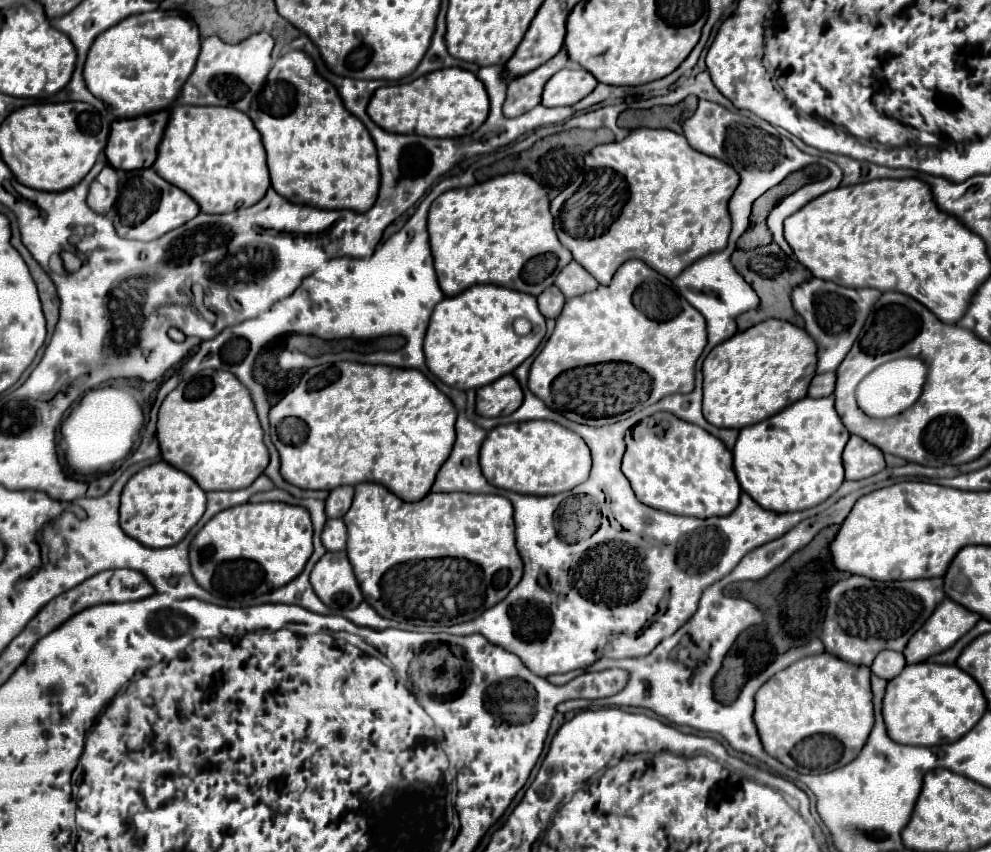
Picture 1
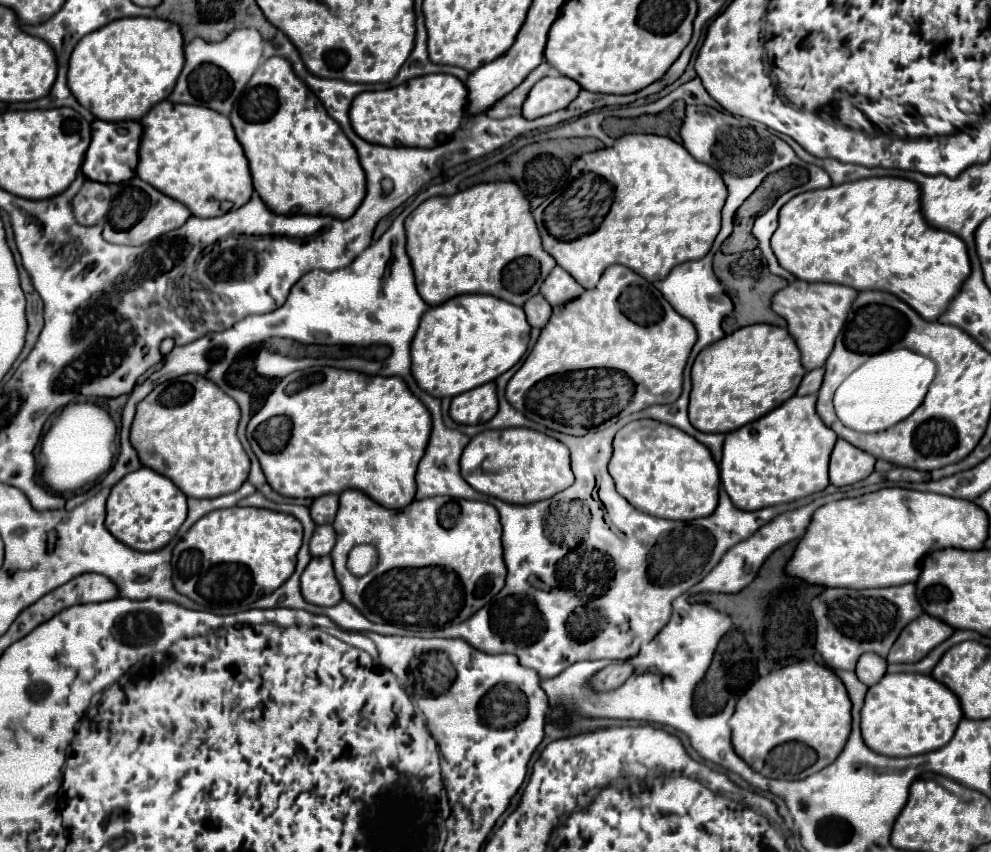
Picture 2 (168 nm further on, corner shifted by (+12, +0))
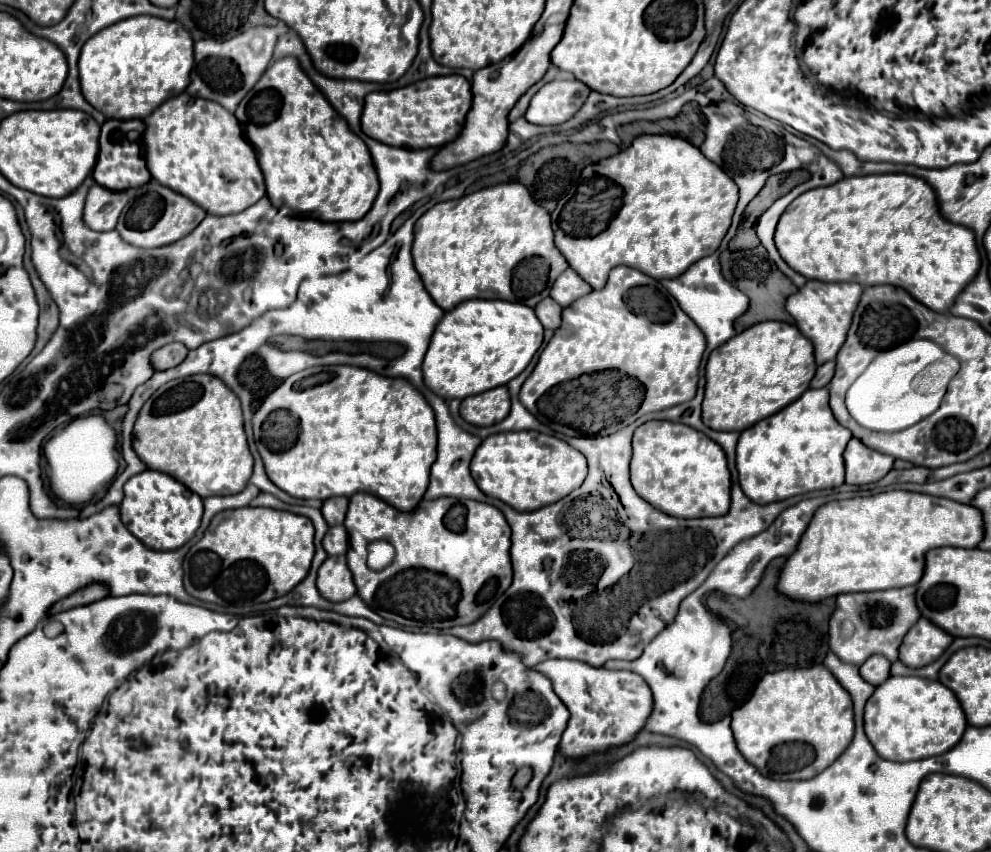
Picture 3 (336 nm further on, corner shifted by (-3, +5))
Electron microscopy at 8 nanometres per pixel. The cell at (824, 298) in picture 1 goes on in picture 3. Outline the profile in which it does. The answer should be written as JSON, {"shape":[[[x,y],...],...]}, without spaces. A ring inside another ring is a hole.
{"shape":[[[807,281],[795,295],[787,299],[785,309],[795,319],[797,329],[813,343],[817,365],[823,365],[825,361],[835,359],[851,327],[851,317],[853,317],[853,311],[857,309],[861,293],[863,293],[863,287],[859,283]],[[817,357],[827,357],[827,359],[817,359]]]}

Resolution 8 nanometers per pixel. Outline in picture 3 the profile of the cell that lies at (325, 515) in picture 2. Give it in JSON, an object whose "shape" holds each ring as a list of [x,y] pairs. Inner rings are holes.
{"shape":[[[331,497],[331,499],[327,499],[323,503],[321,513],[323,513],[323,517],[325,517],[325,521],[327,521],[329,527],[331,525],[341,525],[345,521],[347,505],[349,505],[347,497]]]}

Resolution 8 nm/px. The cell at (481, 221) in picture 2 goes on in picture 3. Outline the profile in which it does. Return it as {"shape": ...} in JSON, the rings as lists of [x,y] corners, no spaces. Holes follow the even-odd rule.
{"shape":[[[501,183],[495,187],[485,187],[461,199],[437,203],[415,223],[413,241],[413,263],[415,269],[431,295],[431,299],[445,311],[469,299],[501,299],[519,301],[527,307],[535,307],[551,291],[553,281],[569,267],[565,257],[553,245],[551,217],[545,209],[535,205],[529,191],[521,183]],[[515,271],[527,271],[527,281],[513,279]]]}

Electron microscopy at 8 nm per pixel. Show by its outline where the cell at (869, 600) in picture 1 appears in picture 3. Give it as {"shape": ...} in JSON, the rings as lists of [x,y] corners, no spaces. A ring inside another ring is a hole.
{"shape":[[[901,587],[873,593],[847,593],[837,597],[837,609],[829,621],[829,647],[841,661],[851,665],[861,665],[871,655],[883,655],[891,663],[897,661],[899,645],[905,633],[917,623],[919,609],[915,605],[915,589],[917,587]],[[849,621],[853,625],[851,635],[843,635],[841,625]]]}

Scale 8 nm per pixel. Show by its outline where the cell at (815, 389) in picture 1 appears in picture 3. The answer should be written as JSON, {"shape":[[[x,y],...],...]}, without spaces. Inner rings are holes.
{"shape":[[[827,361],[825,365],[817,367],[817,373],[815,373],[813,381],[811,381],[811,387],[815,387],[815,389],[827,387],[829,381],[833,379],[833,373],[835,373],[835,361]]]}

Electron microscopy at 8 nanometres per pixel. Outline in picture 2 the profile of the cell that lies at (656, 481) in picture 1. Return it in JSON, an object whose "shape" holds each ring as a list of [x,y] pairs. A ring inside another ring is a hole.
{"shape":[[[634,420],[628,422],[622,430],[618,430],[614,438],[614,454],[608,464],[610,476],[616,482],[616,490],[638,510],[668,518],[668,520],[694,520],[700,516],[710,516],[718,506],[718,488],[720,474],[718,464],[714,462],[710,450],[700,444],[690,434],[676,430],[674,426],[656,422],[656,420]]]}

